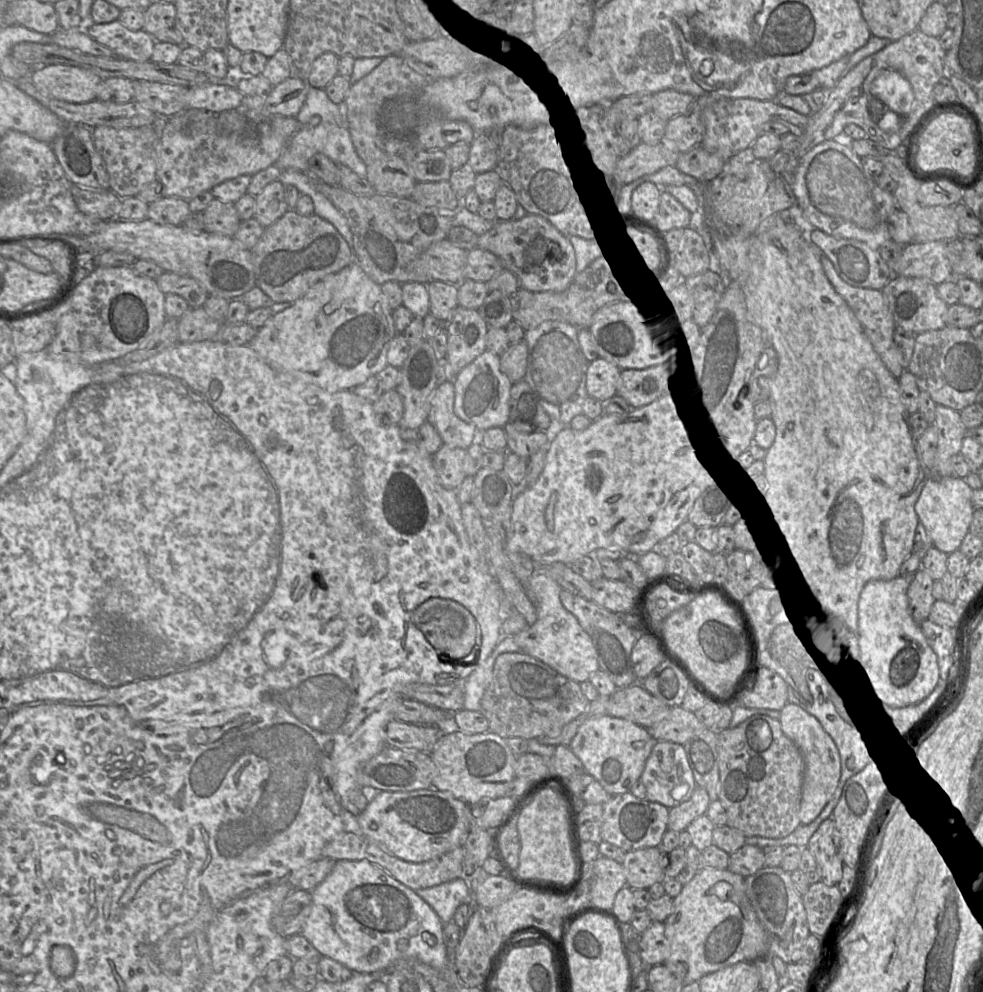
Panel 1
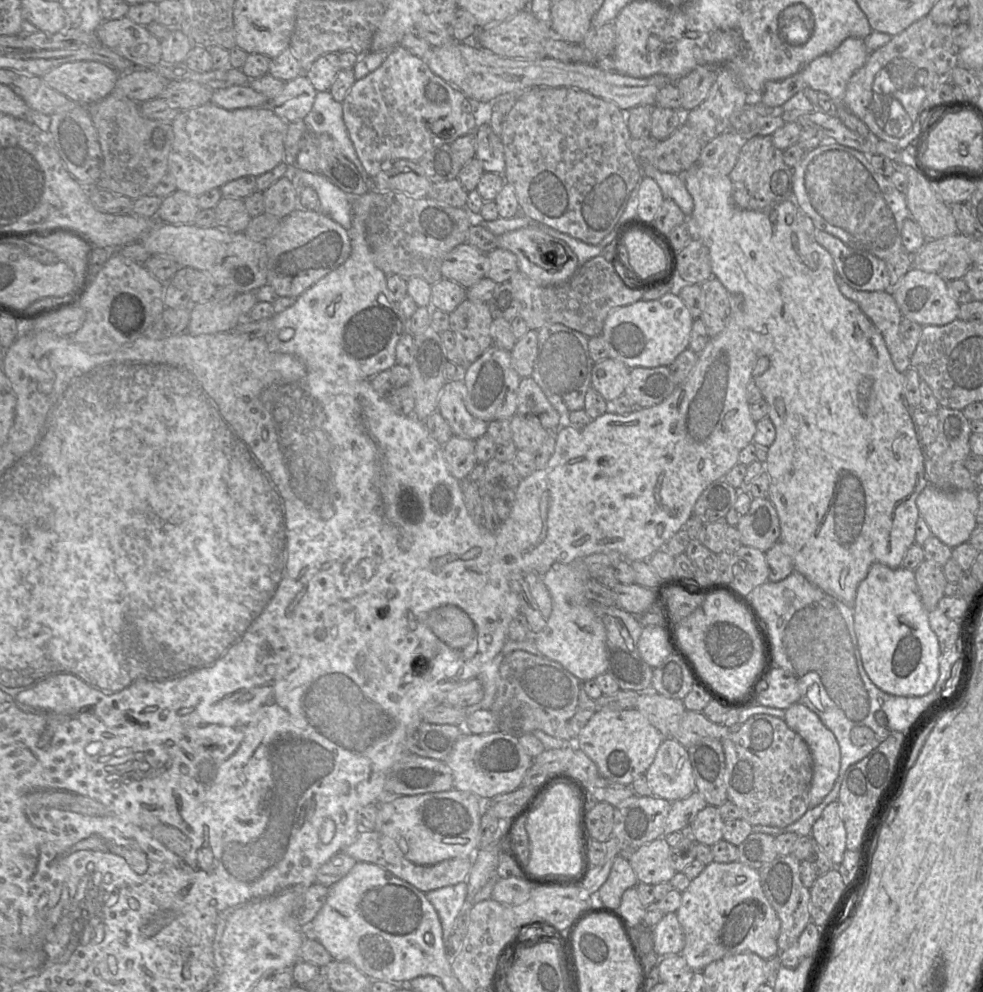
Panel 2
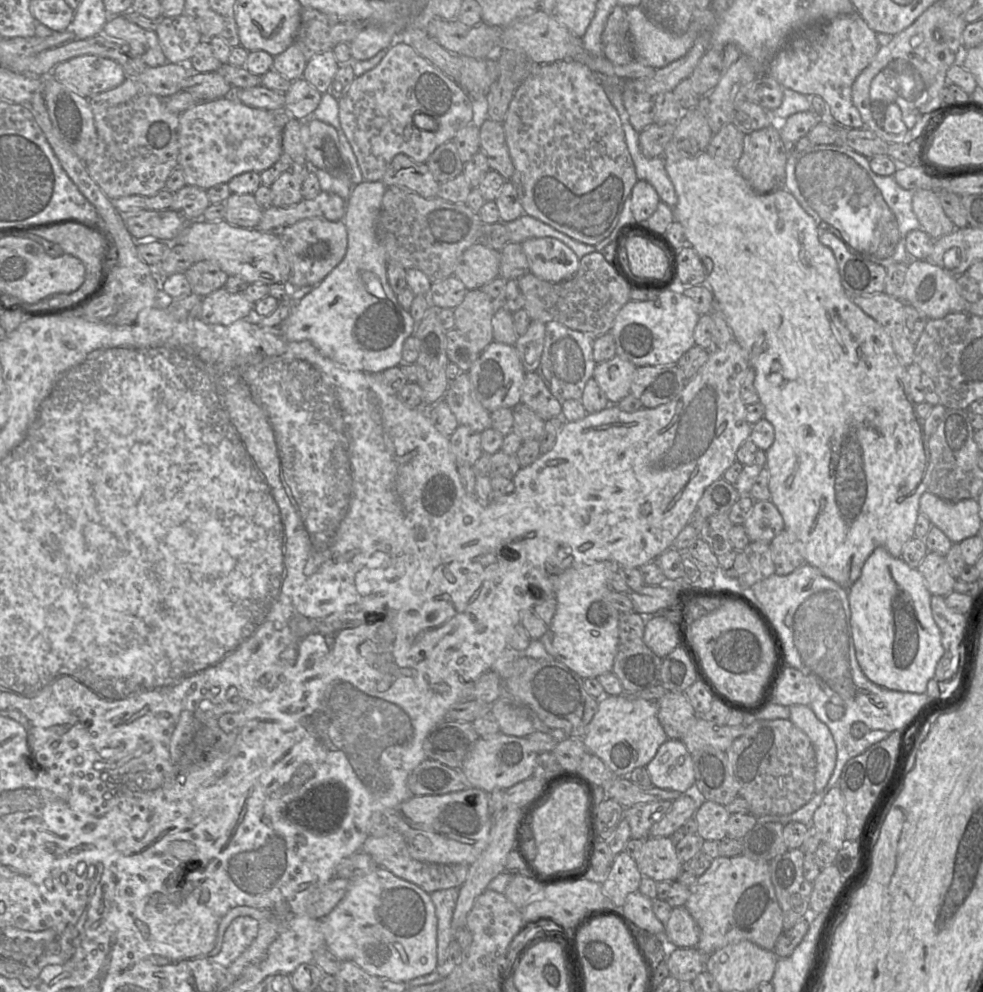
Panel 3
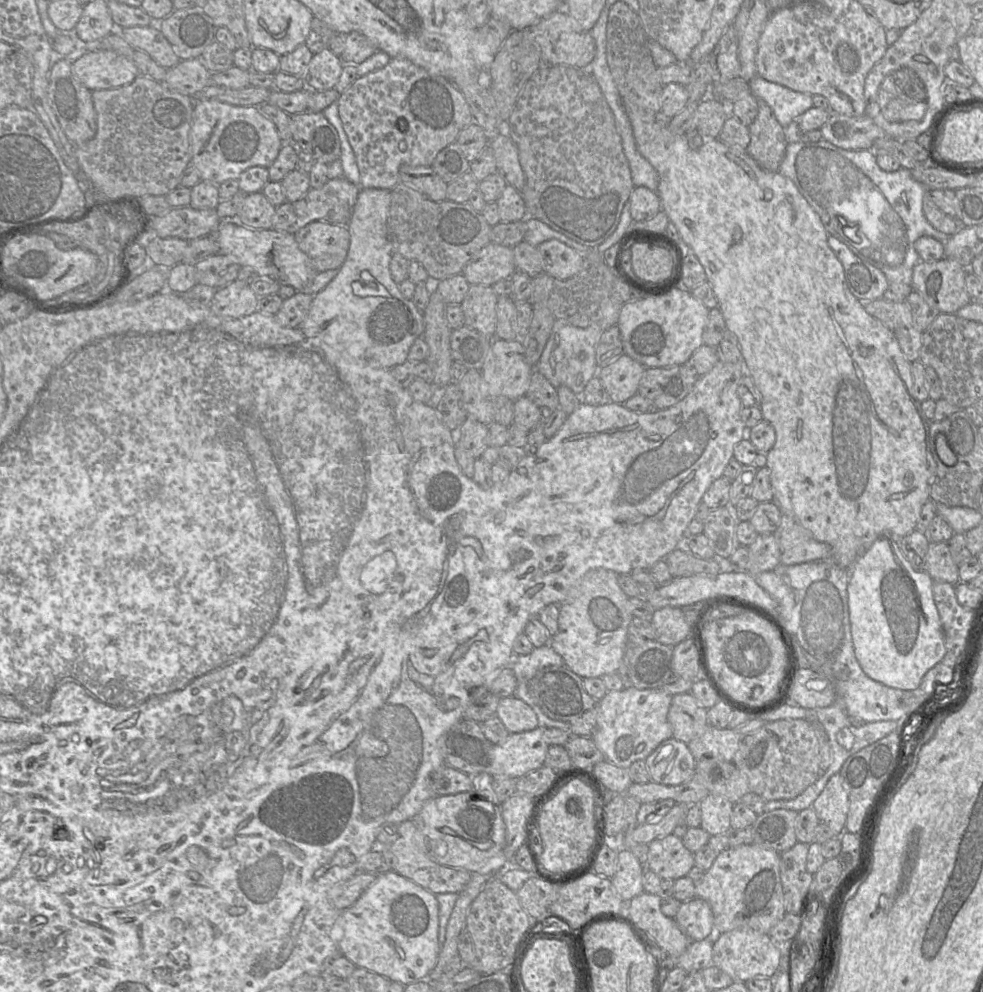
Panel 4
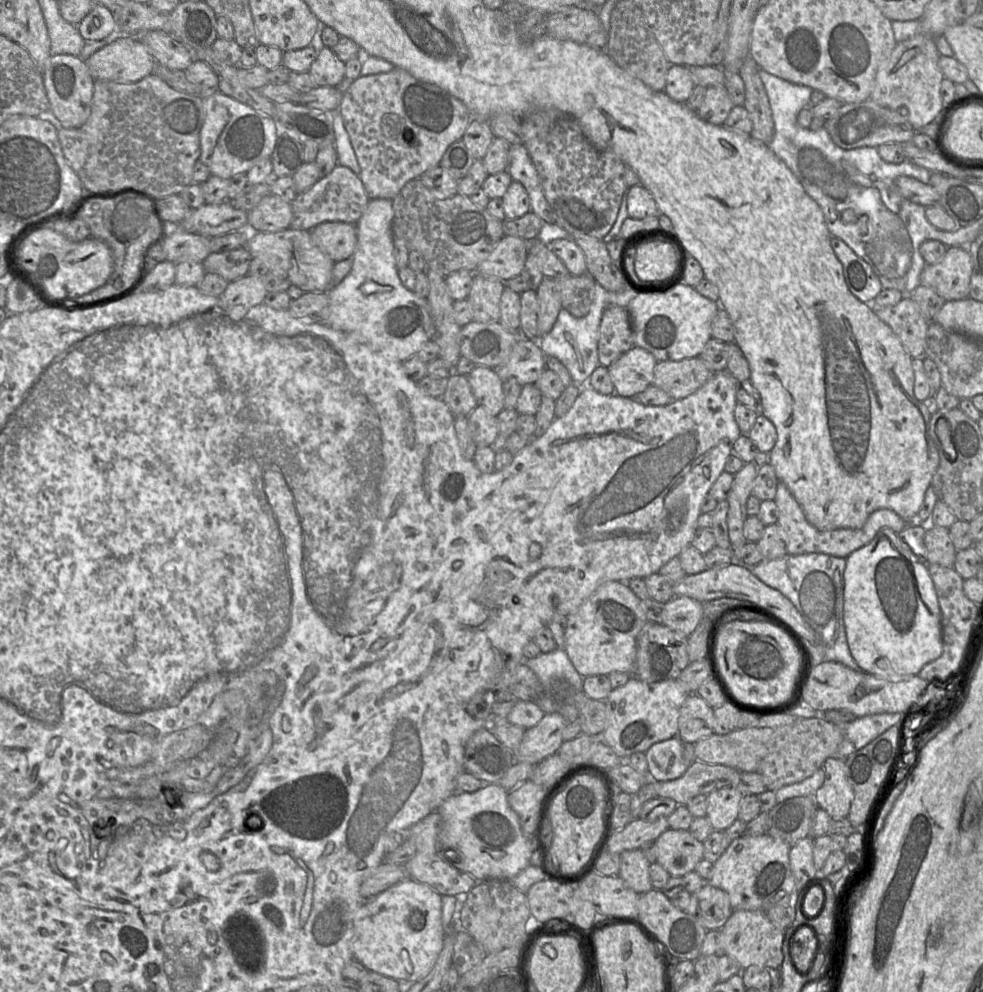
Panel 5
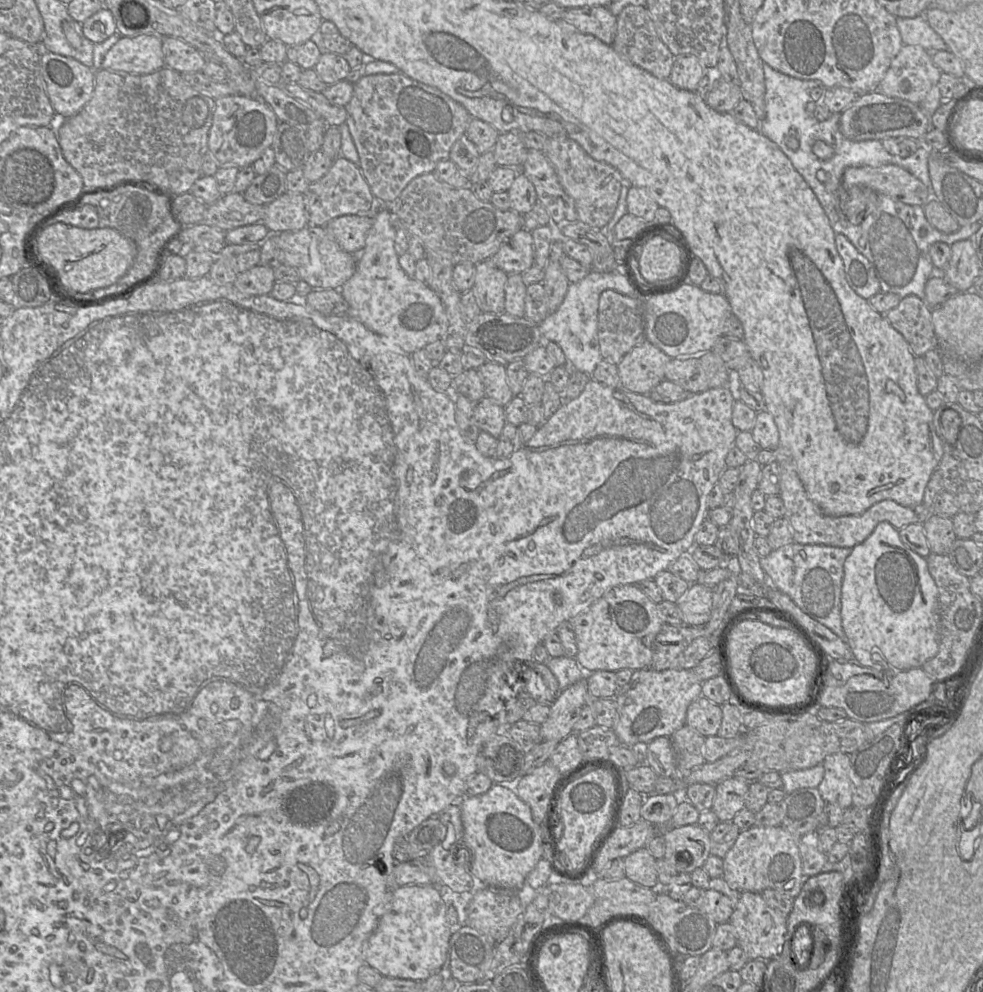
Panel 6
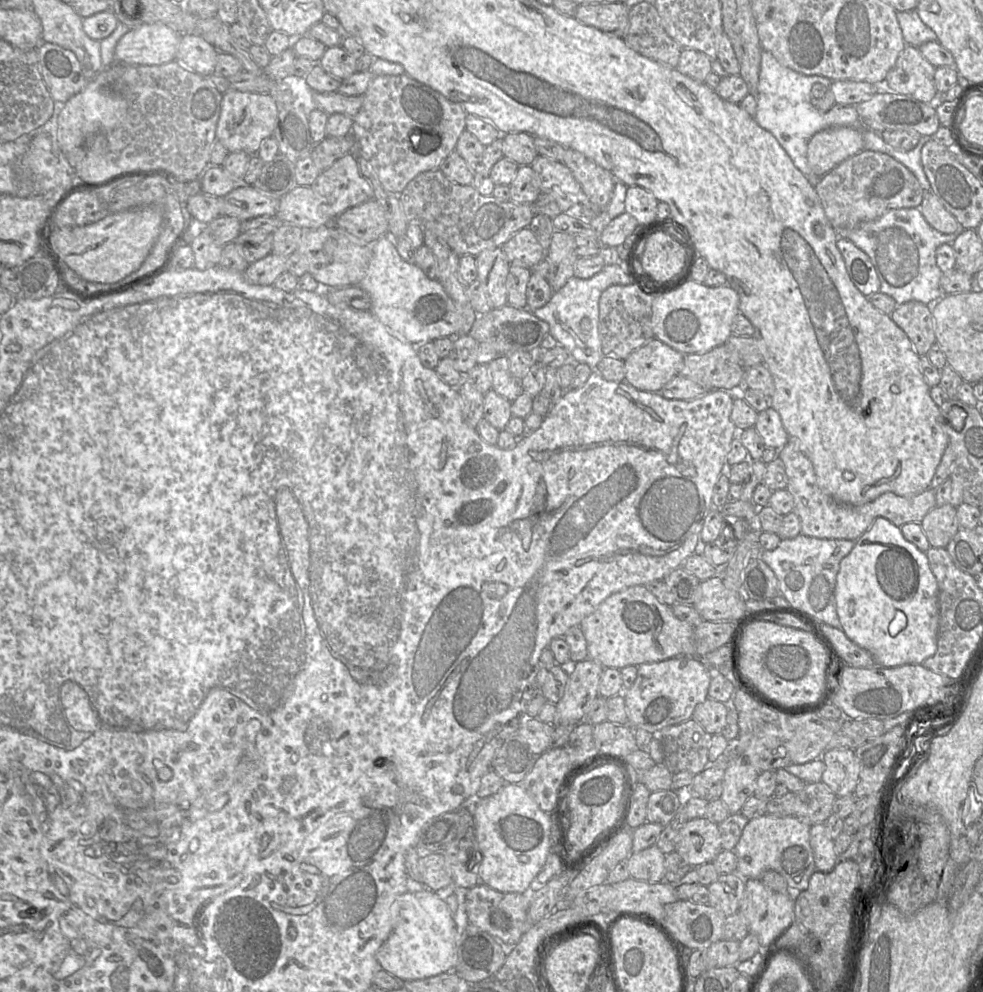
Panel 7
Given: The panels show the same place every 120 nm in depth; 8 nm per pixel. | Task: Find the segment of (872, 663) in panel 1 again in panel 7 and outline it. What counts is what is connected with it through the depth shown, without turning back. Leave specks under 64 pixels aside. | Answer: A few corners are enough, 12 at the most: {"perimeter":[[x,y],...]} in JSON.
{"perimeter":[[877,517],[840,562],[841,628],[876,666],[937,650],[926,552]]}

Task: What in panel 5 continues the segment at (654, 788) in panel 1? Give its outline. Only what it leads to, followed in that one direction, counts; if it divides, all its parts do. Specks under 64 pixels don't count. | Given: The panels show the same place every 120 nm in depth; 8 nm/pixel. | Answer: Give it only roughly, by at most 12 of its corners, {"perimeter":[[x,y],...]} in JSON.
{"perimeter":[[679,737],[653,744],[649,777],[680,777],[692,763]]}

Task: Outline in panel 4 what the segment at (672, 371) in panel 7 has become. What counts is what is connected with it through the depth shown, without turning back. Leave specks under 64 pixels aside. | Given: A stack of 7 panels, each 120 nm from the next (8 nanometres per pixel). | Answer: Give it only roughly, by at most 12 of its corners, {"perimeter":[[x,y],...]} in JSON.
{"perimeter":[[626,354],[597,376],[611,402],[638,393],[645,367]]}

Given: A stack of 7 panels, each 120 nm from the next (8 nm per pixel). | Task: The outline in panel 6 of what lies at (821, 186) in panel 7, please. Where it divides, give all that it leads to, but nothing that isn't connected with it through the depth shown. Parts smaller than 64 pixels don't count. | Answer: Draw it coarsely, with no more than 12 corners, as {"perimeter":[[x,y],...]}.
{"perimeter":[[894,164],[848,167],[844,189],[866,187],[913,206],[932,197]]}

